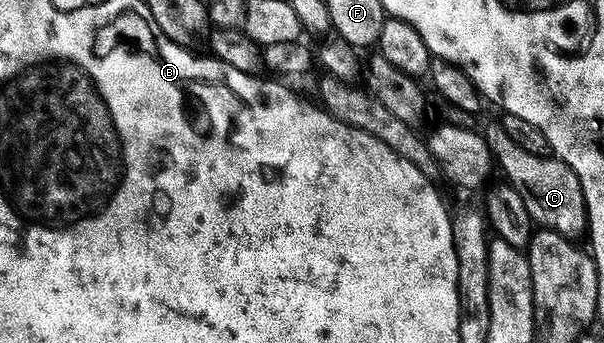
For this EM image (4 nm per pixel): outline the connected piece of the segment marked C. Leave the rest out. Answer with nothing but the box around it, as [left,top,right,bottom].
[484,122,588,238]

